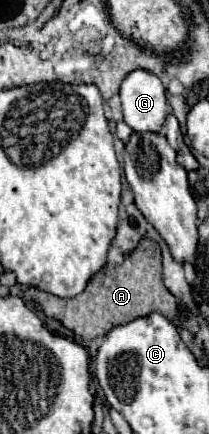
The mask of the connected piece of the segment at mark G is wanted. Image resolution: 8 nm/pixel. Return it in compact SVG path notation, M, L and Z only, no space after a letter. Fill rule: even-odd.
M133 70L125 76L119 90L123 120L135 132L159 132L167 116L167 92L159 76L151 70Z

